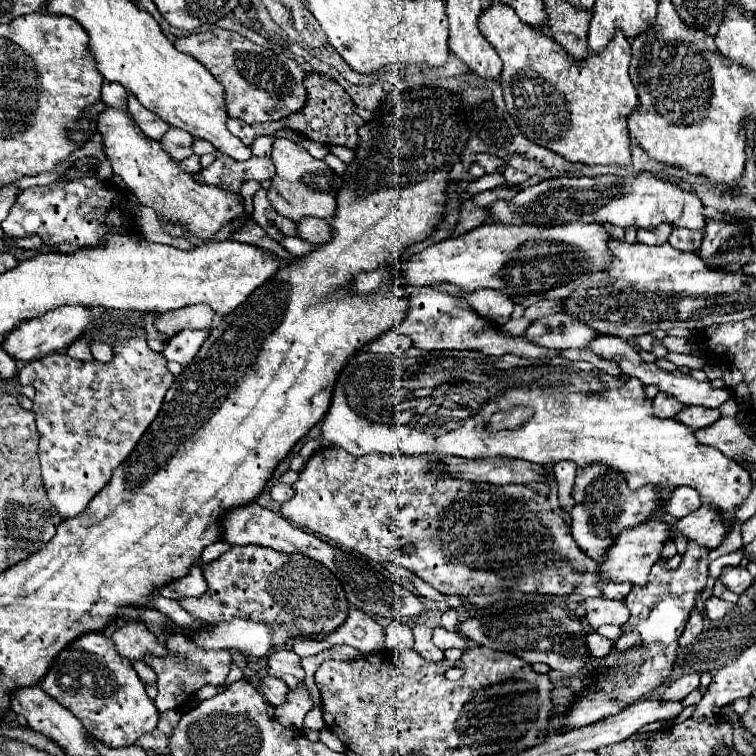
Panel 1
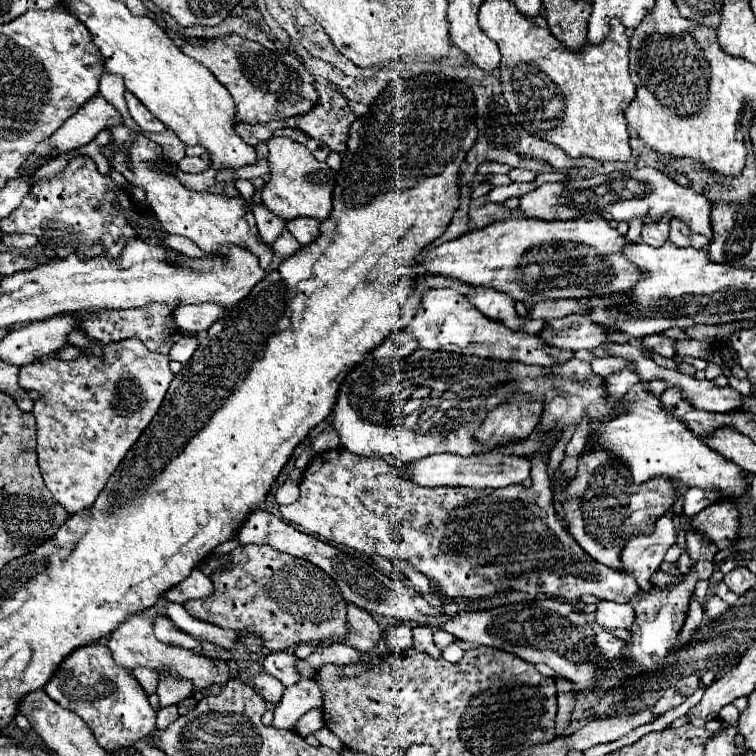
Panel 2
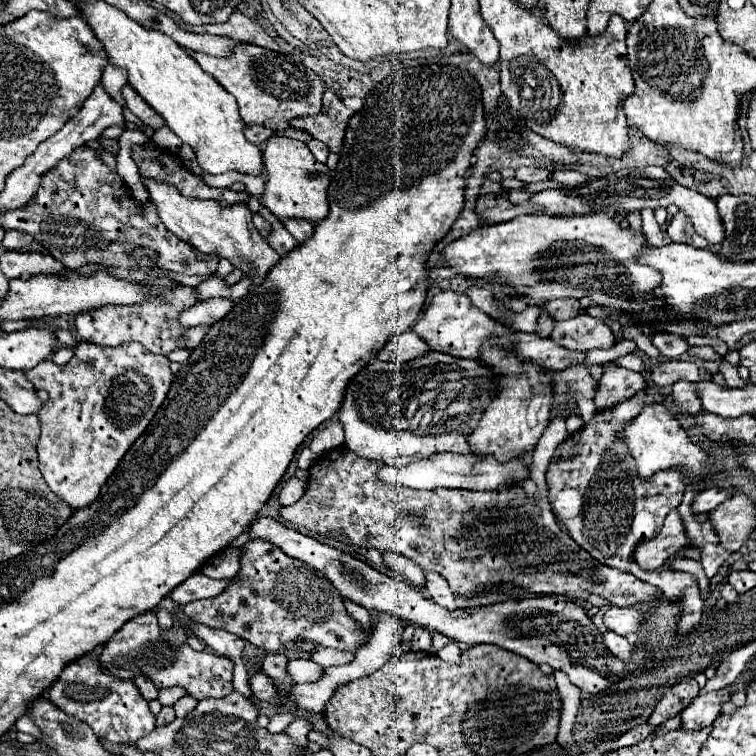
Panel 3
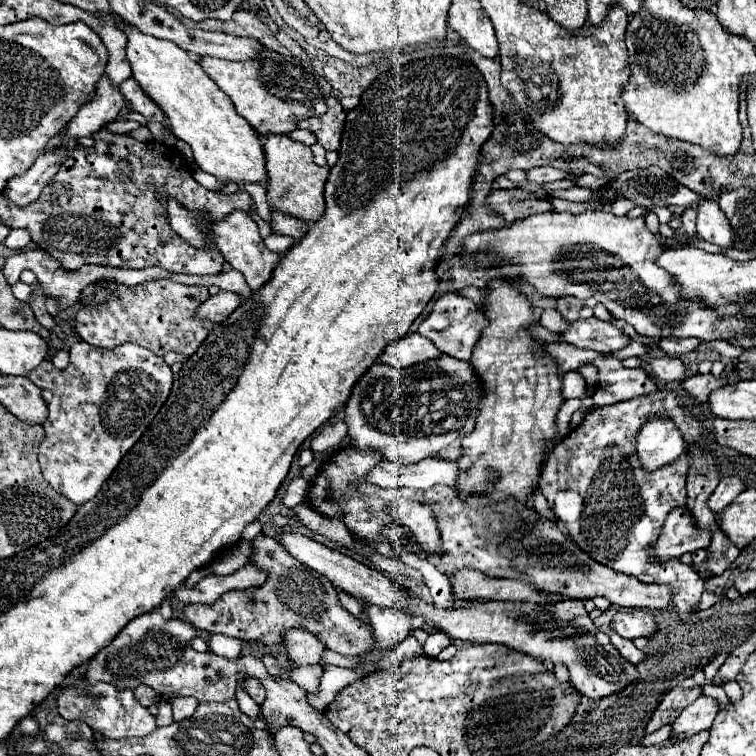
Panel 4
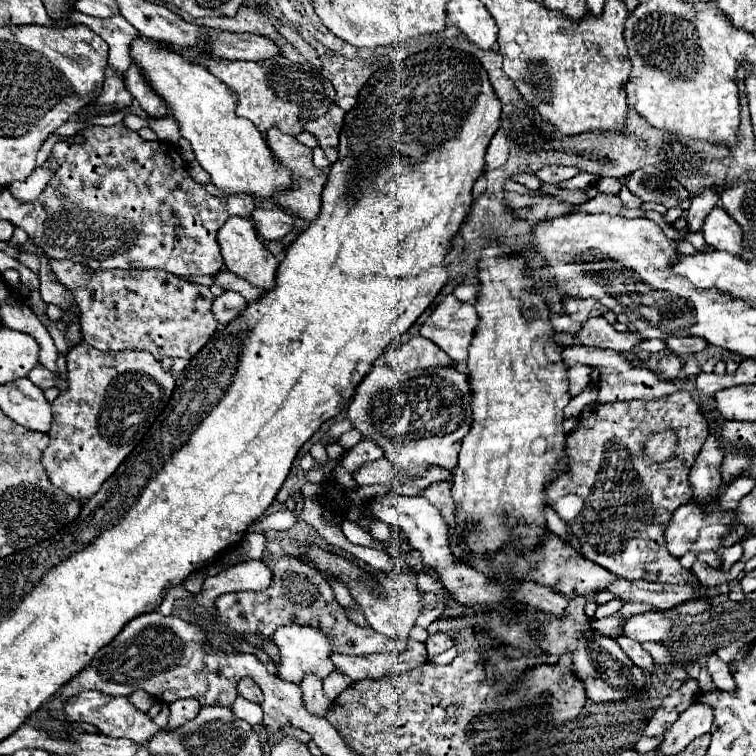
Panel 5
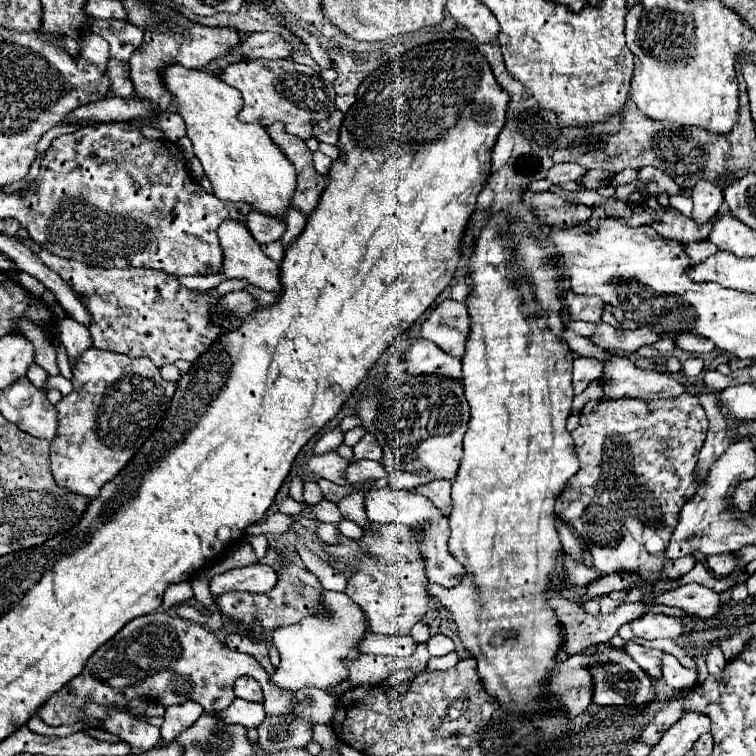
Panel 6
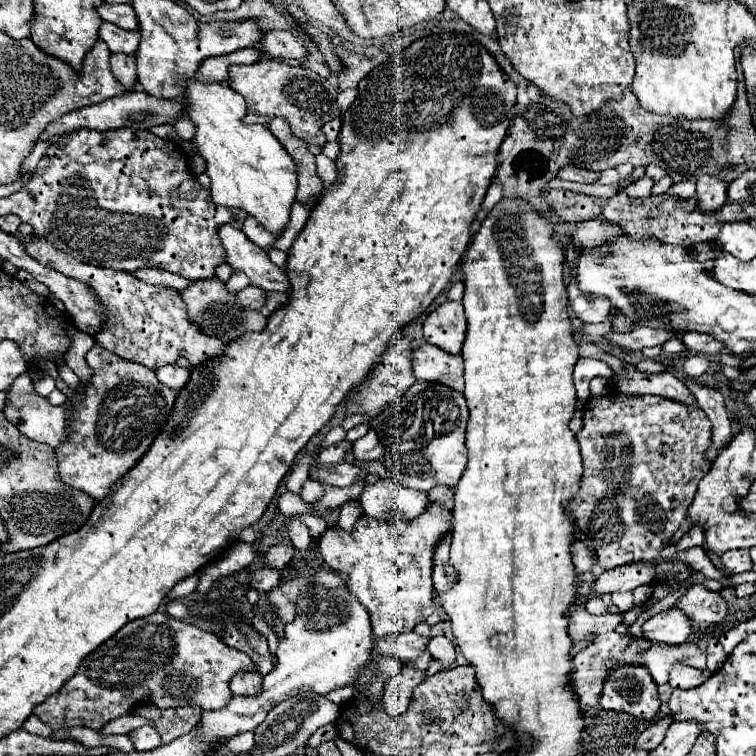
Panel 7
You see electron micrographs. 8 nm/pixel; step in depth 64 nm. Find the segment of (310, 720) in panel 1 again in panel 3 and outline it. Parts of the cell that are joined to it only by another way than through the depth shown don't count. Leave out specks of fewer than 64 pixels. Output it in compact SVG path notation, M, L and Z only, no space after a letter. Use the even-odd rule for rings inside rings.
M296 718L284 732L300 746L308 746L308 732L312 730L312 722L308 718Z

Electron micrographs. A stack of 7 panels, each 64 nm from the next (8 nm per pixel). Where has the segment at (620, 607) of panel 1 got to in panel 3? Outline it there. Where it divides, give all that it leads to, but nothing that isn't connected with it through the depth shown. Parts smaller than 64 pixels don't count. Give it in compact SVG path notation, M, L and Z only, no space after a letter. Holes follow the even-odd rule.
M608 606L606 612L602 614L602 622L608 630L626 636L628 632L638 632L642 624L642 616L634 606L620 608L620 606Z

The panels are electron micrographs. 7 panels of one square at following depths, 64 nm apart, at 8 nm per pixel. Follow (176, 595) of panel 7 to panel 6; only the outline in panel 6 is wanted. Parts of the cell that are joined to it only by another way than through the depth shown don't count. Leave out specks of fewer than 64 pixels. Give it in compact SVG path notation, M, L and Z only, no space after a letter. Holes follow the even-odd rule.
M180 582L180 584L172 584L166 592L164 592L164 602L162 602L162 610L170 610L174 604L178 602L186 602L190 600L194 594L192 594L192 586L190 582Z

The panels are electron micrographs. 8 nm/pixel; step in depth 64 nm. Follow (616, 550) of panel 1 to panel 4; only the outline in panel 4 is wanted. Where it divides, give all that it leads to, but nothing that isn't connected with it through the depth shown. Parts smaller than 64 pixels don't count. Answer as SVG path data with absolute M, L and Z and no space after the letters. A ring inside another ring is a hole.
M676 508L668 514L662 534L658 536L656 544L652 544L652 552L656 560L672 560L684 552L706 548L708 544L710 534L696 528L686 508Z

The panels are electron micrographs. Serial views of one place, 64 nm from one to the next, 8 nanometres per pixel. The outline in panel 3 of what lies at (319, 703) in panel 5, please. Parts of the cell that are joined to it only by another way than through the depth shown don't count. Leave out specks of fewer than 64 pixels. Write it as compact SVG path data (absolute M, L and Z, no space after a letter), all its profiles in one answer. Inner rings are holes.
M296 658L288 662L288 674L294 682L314 682L324 674L324 668L314 664L312 660Z

